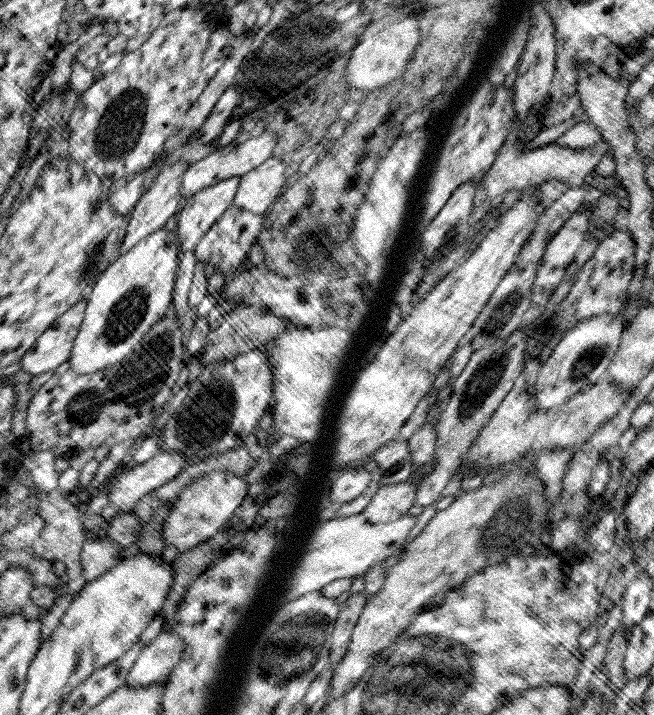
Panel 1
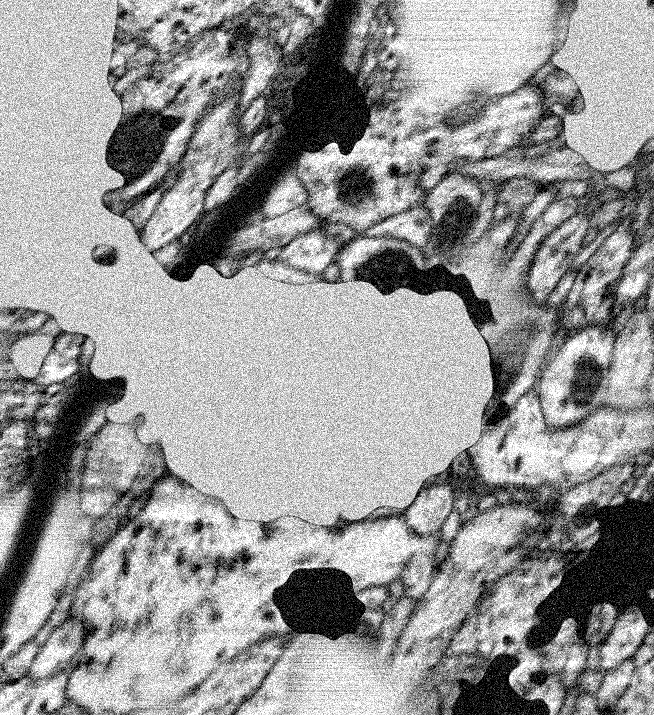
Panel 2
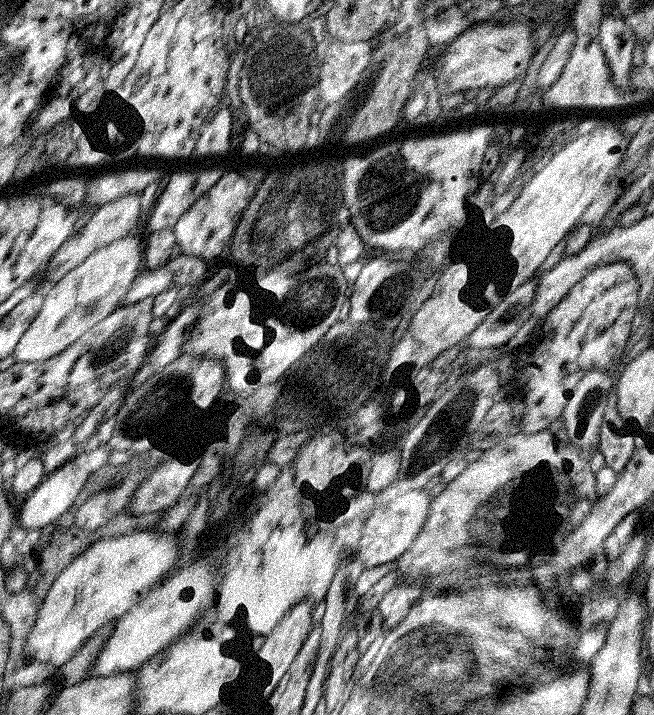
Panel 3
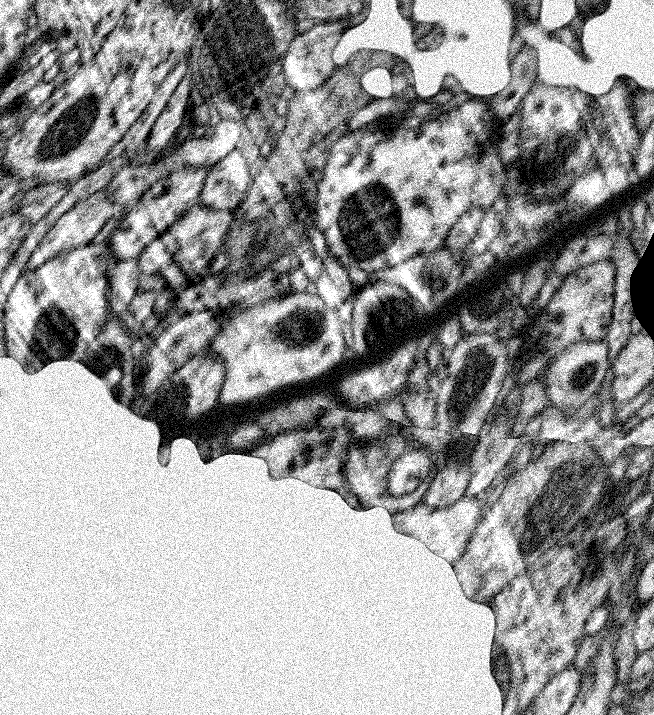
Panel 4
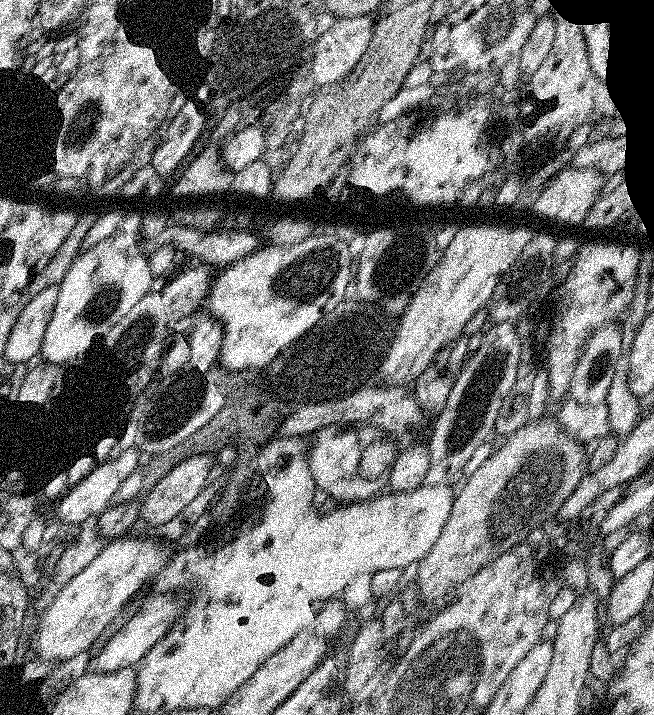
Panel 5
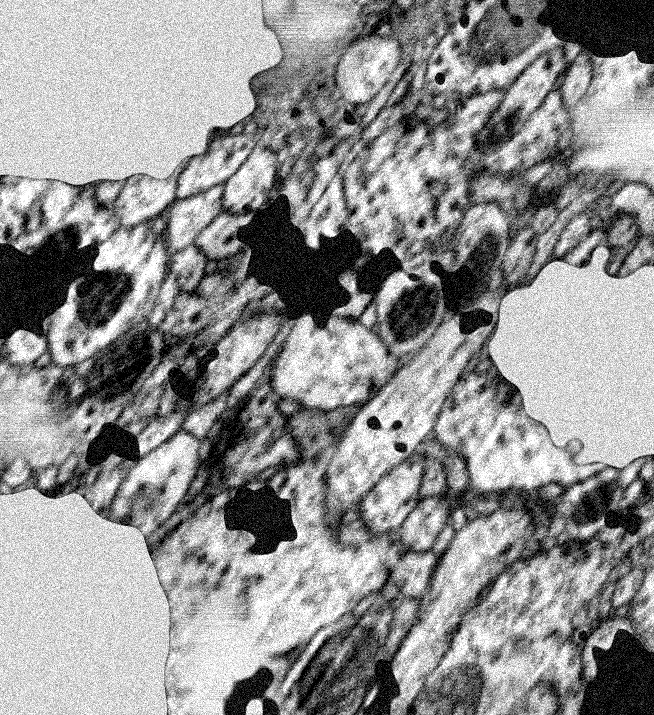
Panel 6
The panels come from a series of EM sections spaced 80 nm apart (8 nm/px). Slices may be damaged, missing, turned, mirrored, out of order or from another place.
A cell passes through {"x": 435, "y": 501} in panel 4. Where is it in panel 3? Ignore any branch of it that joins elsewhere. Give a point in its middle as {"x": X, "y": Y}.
{"x": 384, "y": 470}

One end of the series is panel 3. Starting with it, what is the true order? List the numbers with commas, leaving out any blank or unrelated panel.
3, 5, 4, 1, 2, 6

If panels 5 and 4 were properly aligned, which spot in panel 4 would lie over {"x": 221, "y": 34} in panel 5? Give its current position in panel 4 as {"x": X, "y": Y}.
{"x": 198, "y": 30}

